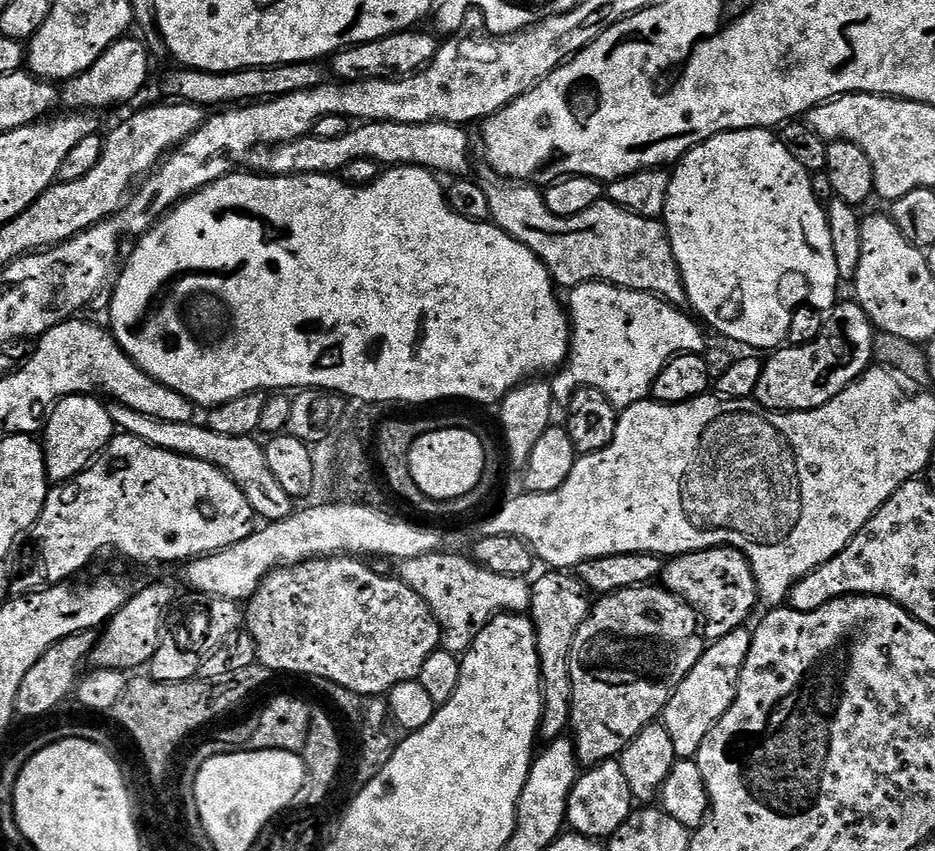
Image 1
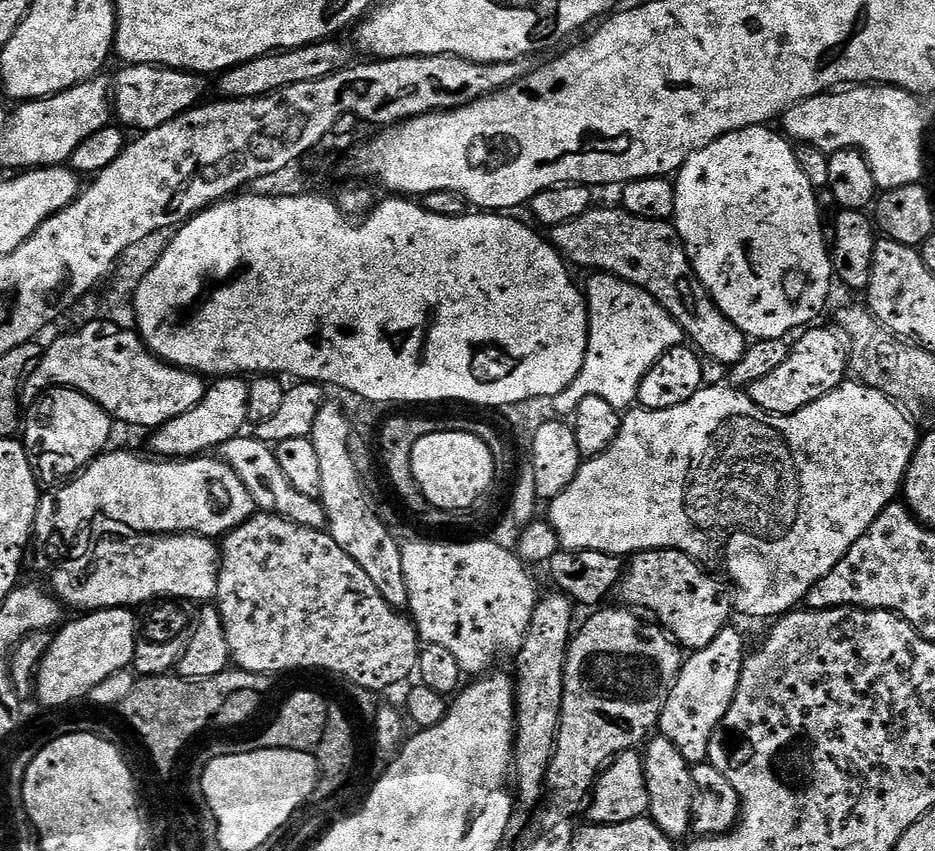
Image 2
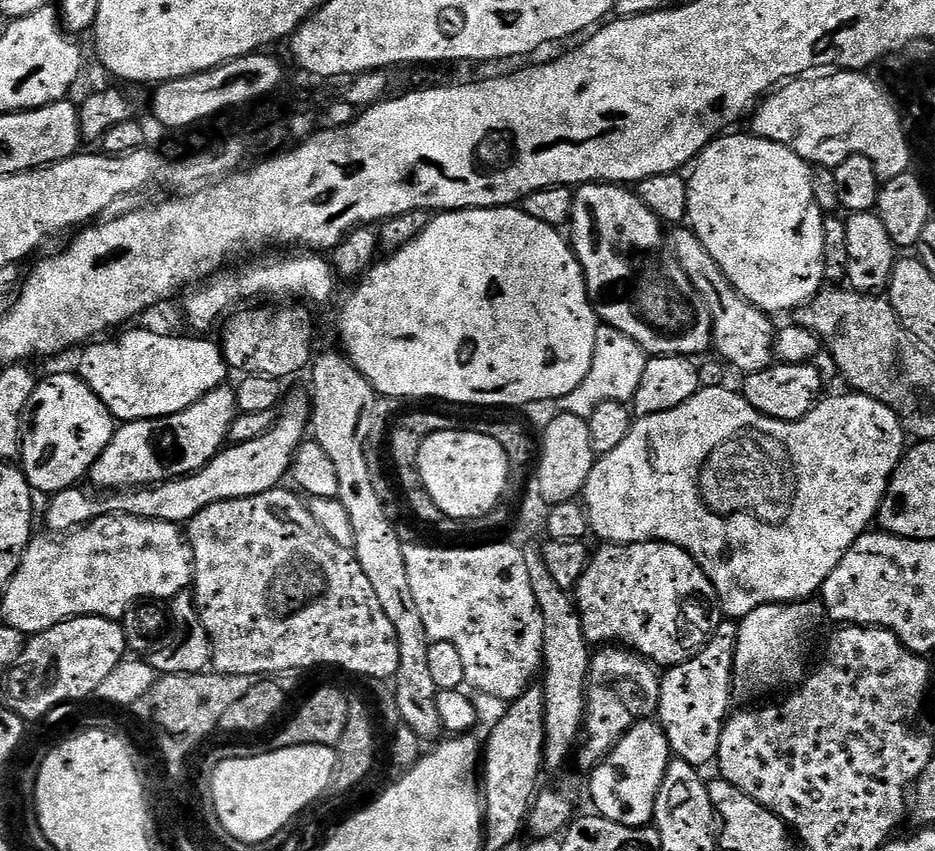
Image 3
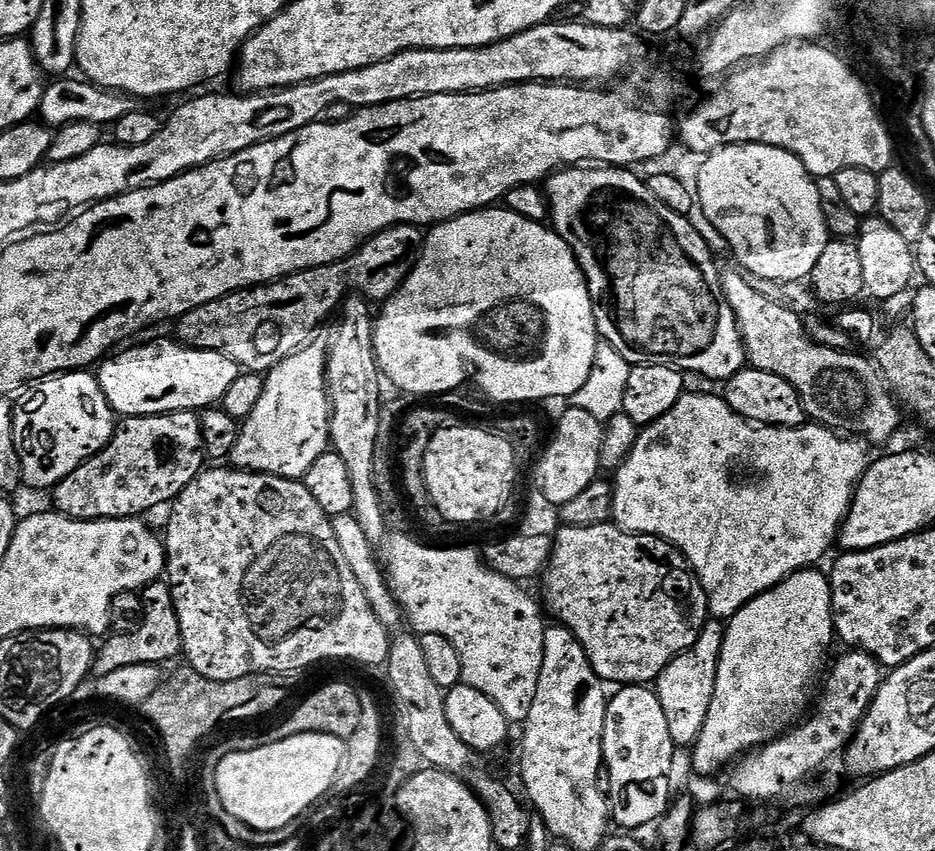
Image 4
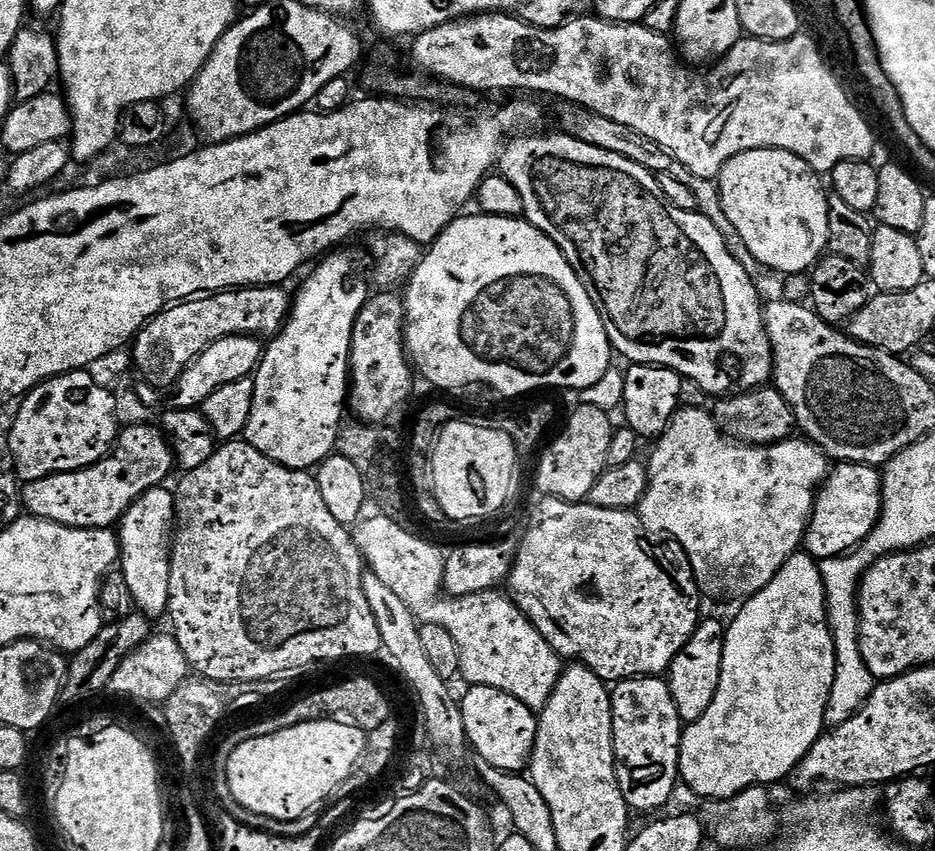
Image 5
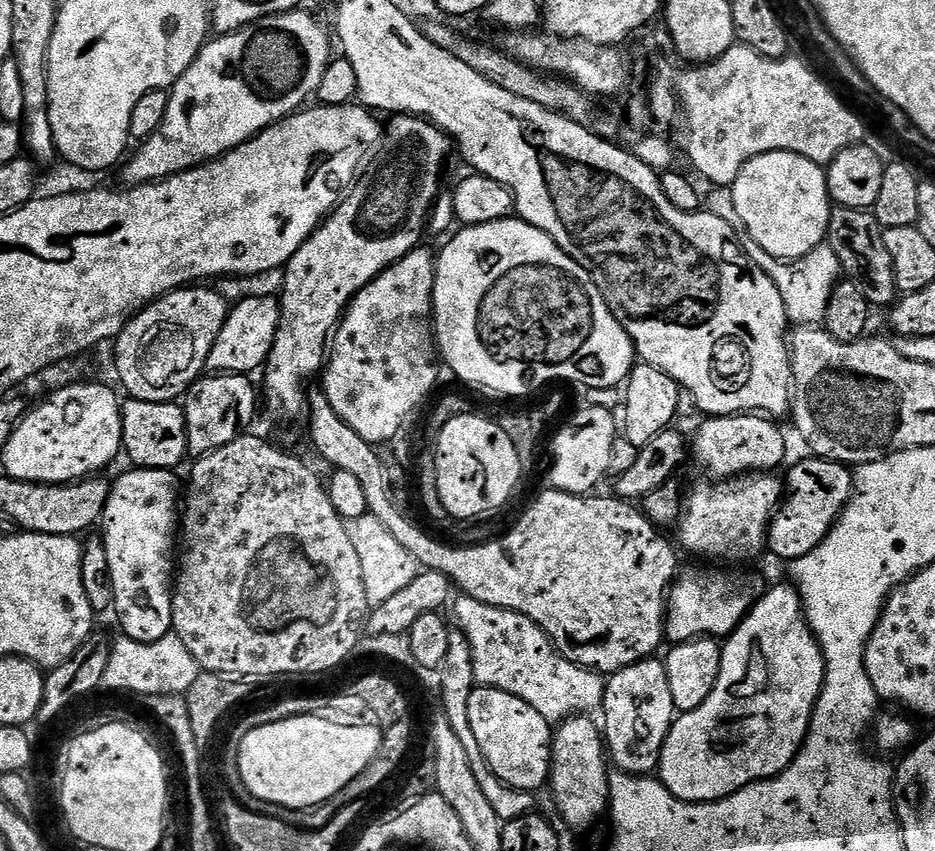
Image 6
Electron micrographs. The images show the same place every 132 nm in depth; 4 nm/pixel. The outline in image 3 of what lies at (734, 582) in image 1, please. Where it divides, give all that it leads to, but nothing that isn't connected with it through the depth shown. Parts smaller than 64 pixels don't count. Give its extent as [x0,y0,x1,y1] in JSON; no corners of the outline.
[574,540,718,669]

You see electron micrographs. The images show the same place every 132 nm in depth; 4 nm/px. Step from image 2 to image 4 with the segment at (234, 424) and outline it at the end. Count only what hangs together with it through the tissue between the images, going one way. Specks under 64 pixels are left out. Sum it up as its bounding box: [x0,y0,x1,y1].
[50,412,205,520]

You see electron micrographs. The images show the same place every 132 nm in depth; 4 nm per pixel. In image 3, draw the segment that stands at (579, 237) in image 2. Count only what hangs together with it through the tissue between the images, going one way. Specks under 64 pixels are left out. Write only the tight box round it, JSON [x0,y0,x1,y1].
[670,226,774,374]

